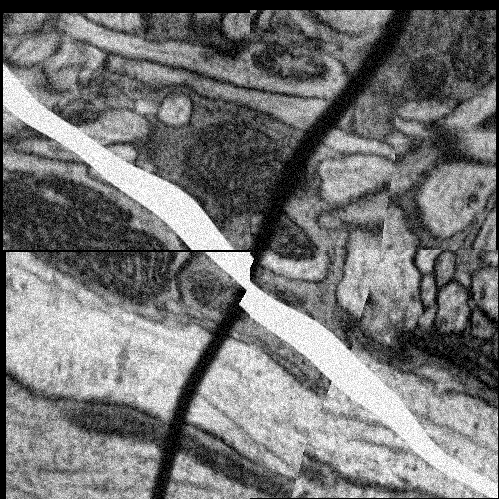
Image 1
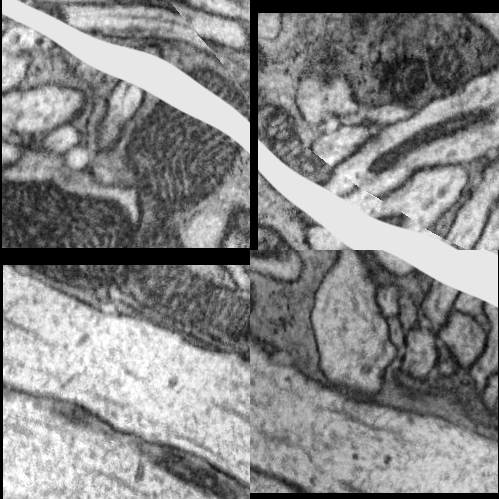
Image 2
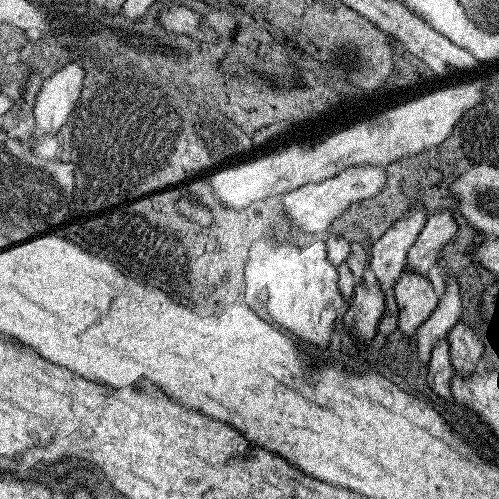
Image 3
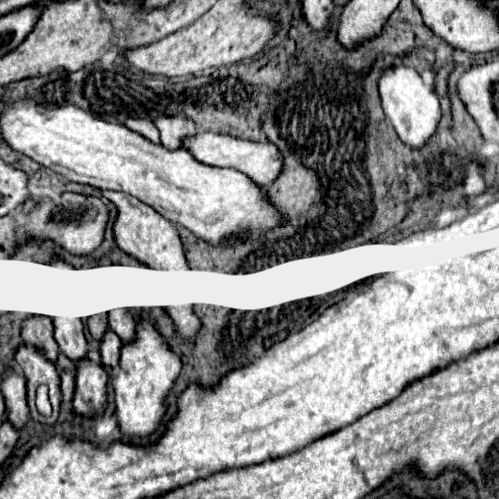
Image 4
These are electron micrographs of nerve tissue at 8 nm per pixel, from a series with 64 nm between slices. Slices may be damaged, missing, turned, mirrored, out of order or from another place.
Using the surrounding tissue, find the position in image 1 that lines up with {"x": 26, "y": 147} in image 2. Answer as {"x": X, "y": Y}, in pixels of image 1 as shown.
{"x": 62, "y": 174}

